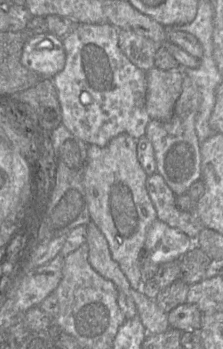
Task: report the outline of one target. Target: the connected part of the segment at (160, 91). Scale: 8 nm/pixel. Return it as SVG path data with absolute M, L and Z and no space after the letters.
M181 66L171 70L153 67L146 72L146 109L152 120L169 121L182 92Z

